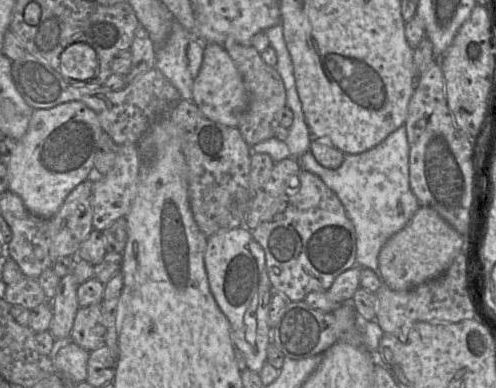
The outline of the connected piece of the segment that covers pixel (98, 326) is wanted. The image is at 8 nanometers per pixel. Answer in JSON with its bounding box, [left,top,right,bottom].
[70,303,106,352]

